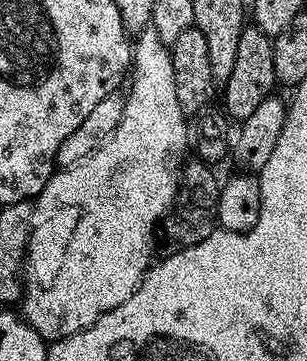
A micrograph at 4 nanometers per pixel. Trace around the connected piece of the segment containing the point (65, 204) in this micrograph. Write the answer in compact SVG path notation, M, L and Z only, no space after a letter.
M150 25L135 36L130 75L131 79L133 78L132 88L126 91L122 121L118 121L118 125L113 129L112 134L84 162L75 163L73 167L53 171L50 181L46 181L46 189L42 189L42 193L36 196L34 200L32 218L28 229L26 262L22 268L22 304L24 303L22 317L46 341L65 339L82 329L92 327L94 321L98 321L98 317L118 309L134 294L144 280L145 271L153 266L152 238L158 235L158 224L171 211L173 203L176 202L176 193L179 191L182 182L182 168L186 162L184 150L187 147L189 150L190 147L190 139L188 143L189 120L182 113L182 105L178 105L178 93L174 89L174 65L172 64L171 50Z

